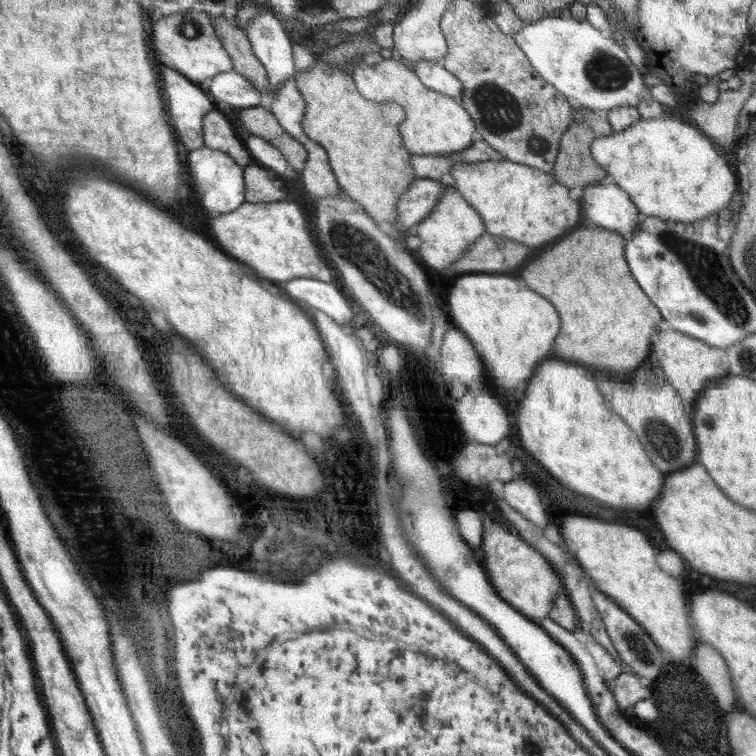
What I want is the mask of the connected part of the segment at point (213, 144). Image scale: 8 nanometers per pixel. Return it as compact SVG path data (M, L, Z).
M212 110L203 118L203 139L206 147L225 151L243 167L254 162L251 154L248 154L248 150L240 142L240 138L236 136L232 124L224 118L224 114L216 110Z

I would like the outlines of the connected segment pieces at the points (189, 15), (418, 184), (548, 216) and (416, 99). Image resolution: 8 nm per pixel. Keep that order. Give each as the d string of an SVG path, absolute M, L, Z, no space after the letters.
M185 10L184 13L162 17L152 22L154 34L154 54L168 67L185 76L190 82L204 82L213 79L216 74L232 71L233 60L225 50L221 38L217 35L212 17L202 11Z
M430 179L414 181L397 202L397 221L394 225L404 232L413 231L414 226L430 216L437 200L449 187Z
M510 159L462 163L453 169L454 188L479 211L486 226L485 232L506 240L514 240L526 246L542 246L556 238L562 238L580 220L580 206L568 198L568 187L554 182L552 176L531 166L510 162Z
M363 58L356 61L349 71L357 89L366 99L378 104L396 102L405 108L407 116L400 126L404 145L412 154L428 156L442 156L468 149L474 144L476 137L476 122L466 111L464 104L458 99L430 89L421 81L416 72L404 66L402 62L393 58L380 60L378 64L369 66Z

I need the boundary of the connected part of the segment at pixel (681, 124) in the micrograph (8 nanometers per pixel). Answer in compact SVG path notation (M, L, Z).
M668 113L664 117L652 119L641 117L627 129L597 138L592 142L591 150L593 158L608 172L609 180L625 190L637 205L640 214L646 216L689 223L710 215L726 214L732 194L738 190L734 172L720 158L709 135L704 136L696 126L674 114Z

